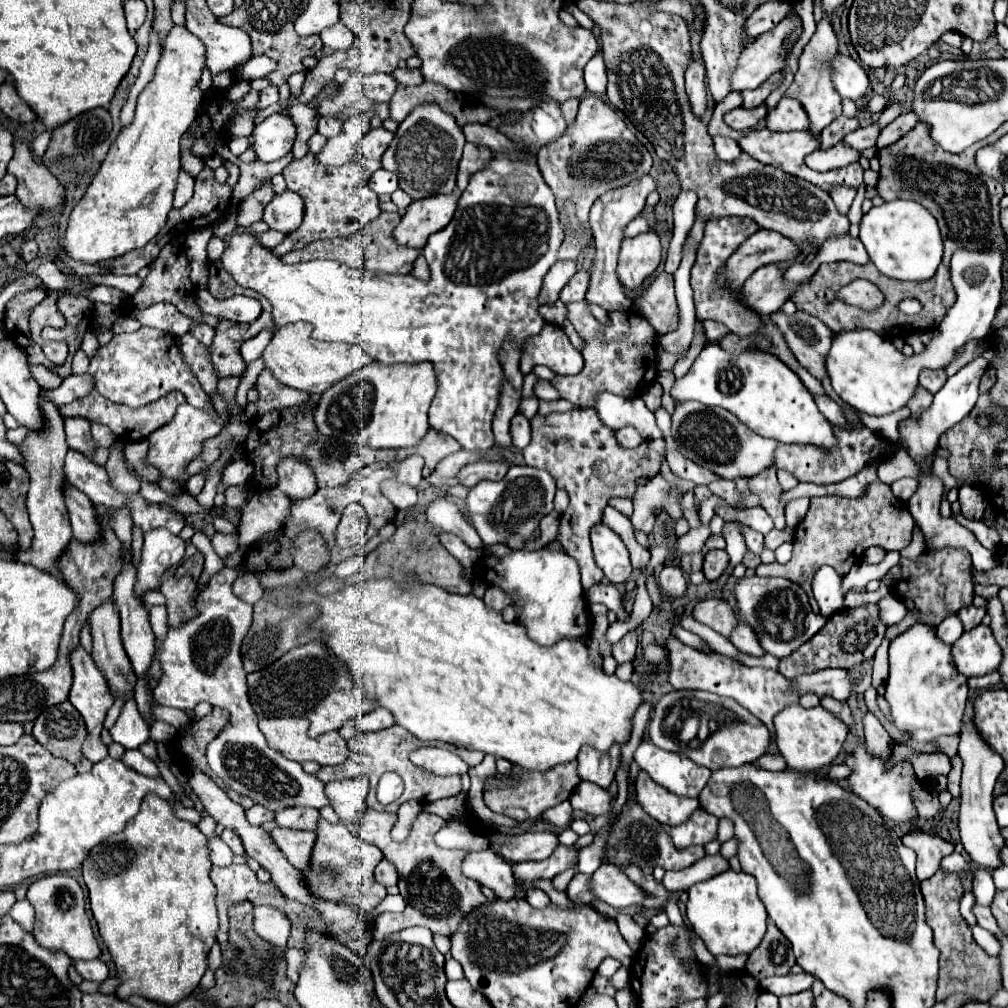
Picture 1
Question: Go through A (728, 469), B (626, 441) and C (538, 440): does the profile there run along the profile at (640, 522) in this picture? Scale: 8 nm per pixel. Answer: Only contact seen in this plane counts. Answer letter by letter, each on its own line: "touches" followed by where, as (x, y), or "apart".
A: apart
B: apart
C: touches (644, 484)

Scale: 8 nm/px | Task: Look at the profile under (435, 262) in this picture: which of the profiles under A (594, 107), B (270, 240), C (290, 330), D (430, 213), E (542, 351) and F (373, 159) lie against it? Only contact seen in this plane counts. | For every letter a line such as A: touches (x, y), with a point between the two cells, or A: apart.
A: touches (546, 182)
B: touches (263, 243)
C: touches (328, 340)
D: touches (445, 225)
E: touches (533, 335)
F: touches (275, 253)

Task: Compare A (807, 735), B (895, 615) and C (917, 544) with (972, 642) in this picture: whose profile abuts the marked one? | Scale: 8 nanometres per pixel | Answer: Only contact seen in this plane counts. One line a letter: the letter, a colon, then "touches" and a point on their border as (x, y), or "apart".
A: apart
B: apart
C: apart

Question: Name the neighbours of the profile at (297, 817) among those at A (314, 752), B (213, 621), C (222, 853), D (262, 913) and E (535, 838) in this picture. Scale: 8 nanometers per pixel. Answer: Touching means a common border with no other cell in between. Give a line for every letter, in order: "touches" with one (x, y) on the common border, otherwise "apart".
A: apart
B: touches (298, 806)
C: apart
D: apart
E: apart

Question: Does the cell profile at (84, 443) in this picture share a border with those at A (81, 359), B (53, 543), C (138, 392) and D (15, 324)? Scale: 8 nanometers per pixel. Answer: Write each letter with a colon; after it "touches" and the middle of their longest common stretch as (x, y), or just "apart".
A: apart
B: touches (65, 435)
C: apart
D: apart

